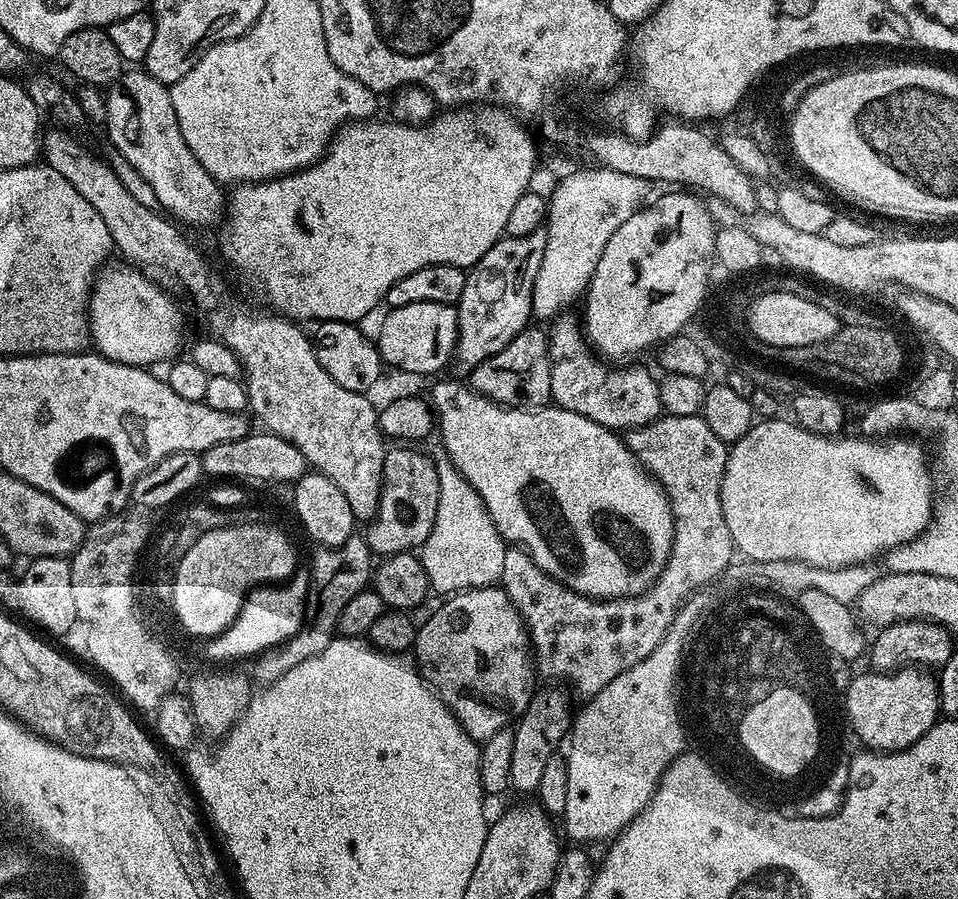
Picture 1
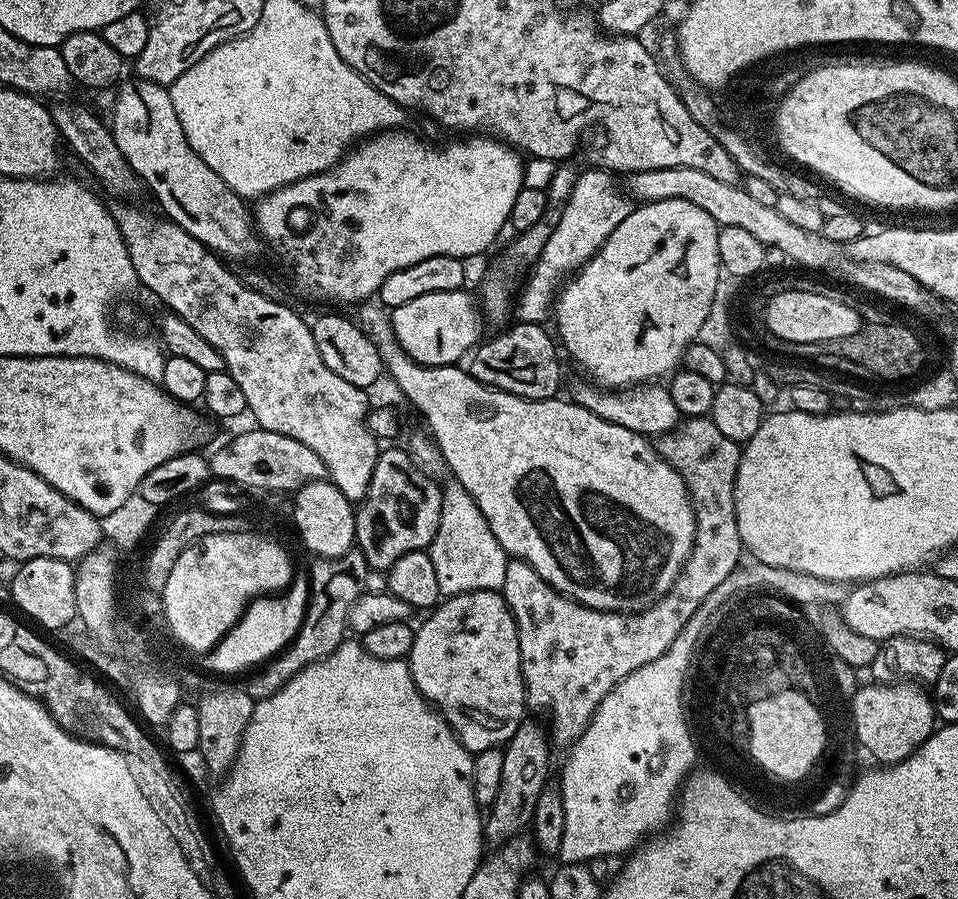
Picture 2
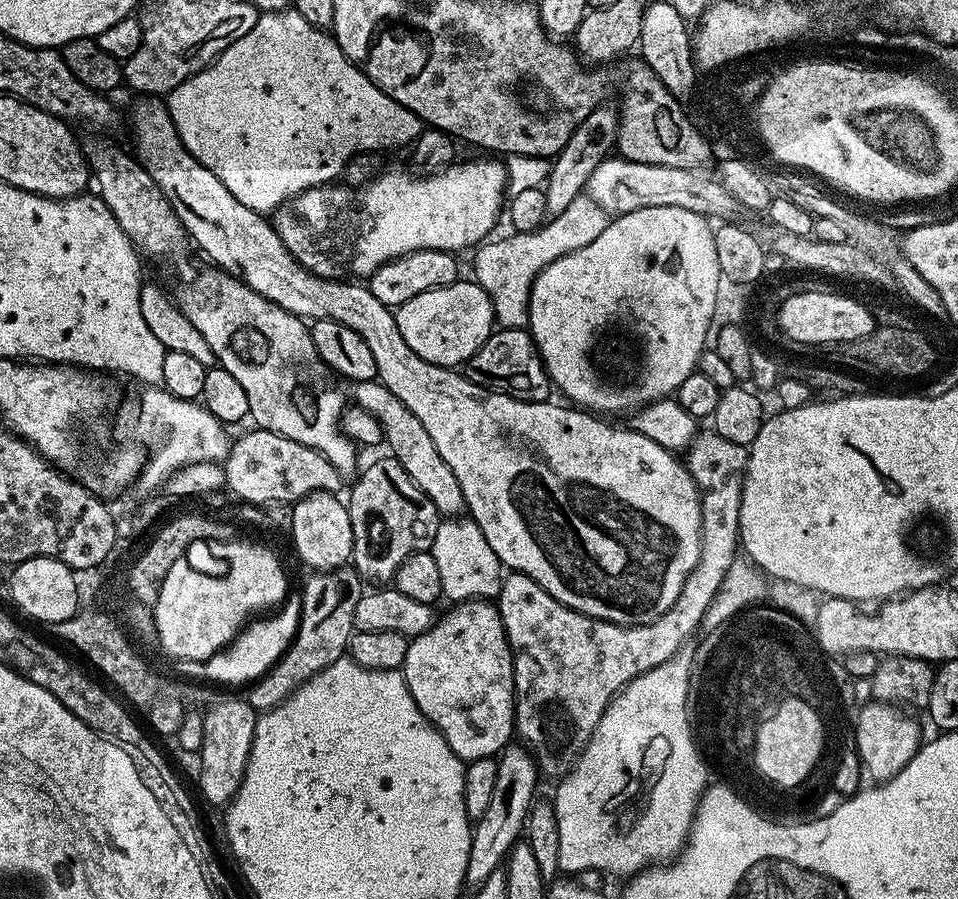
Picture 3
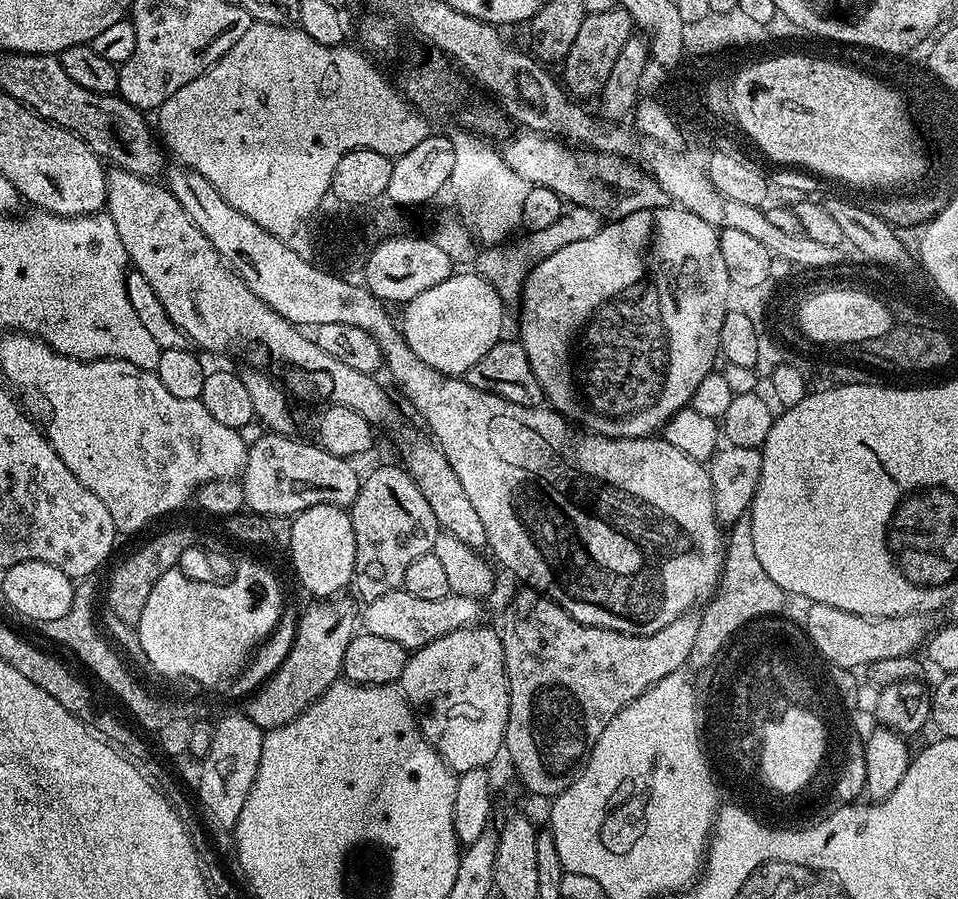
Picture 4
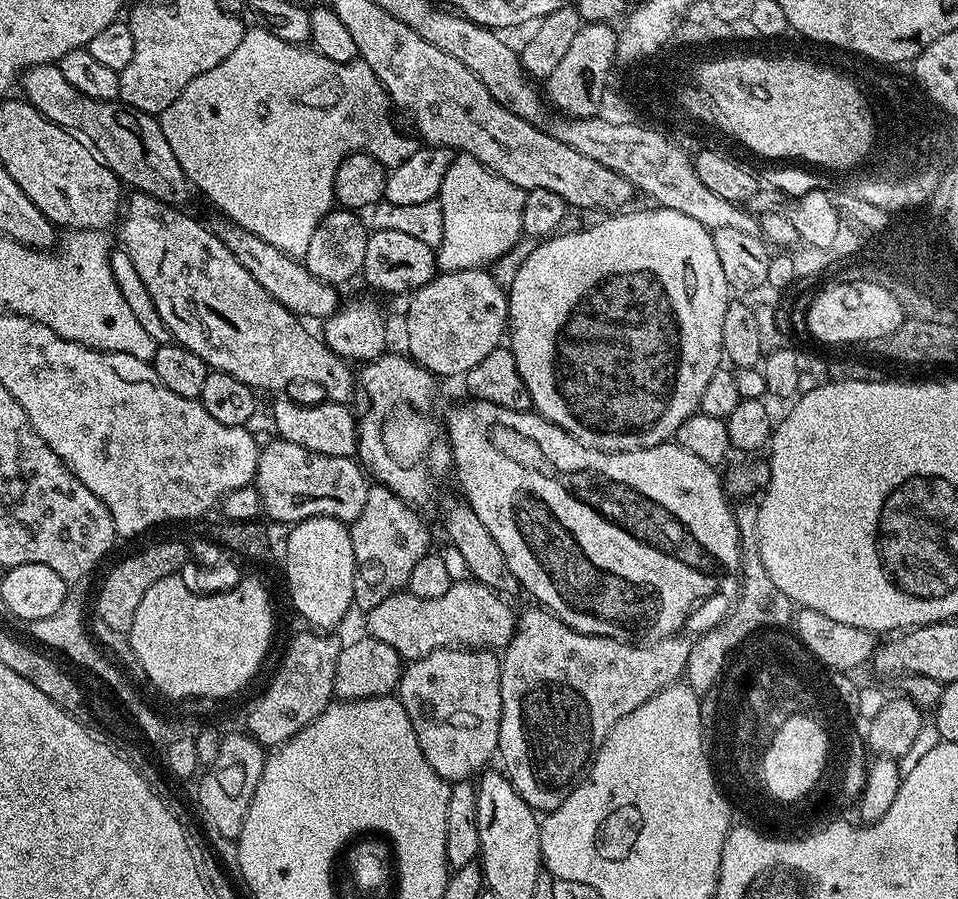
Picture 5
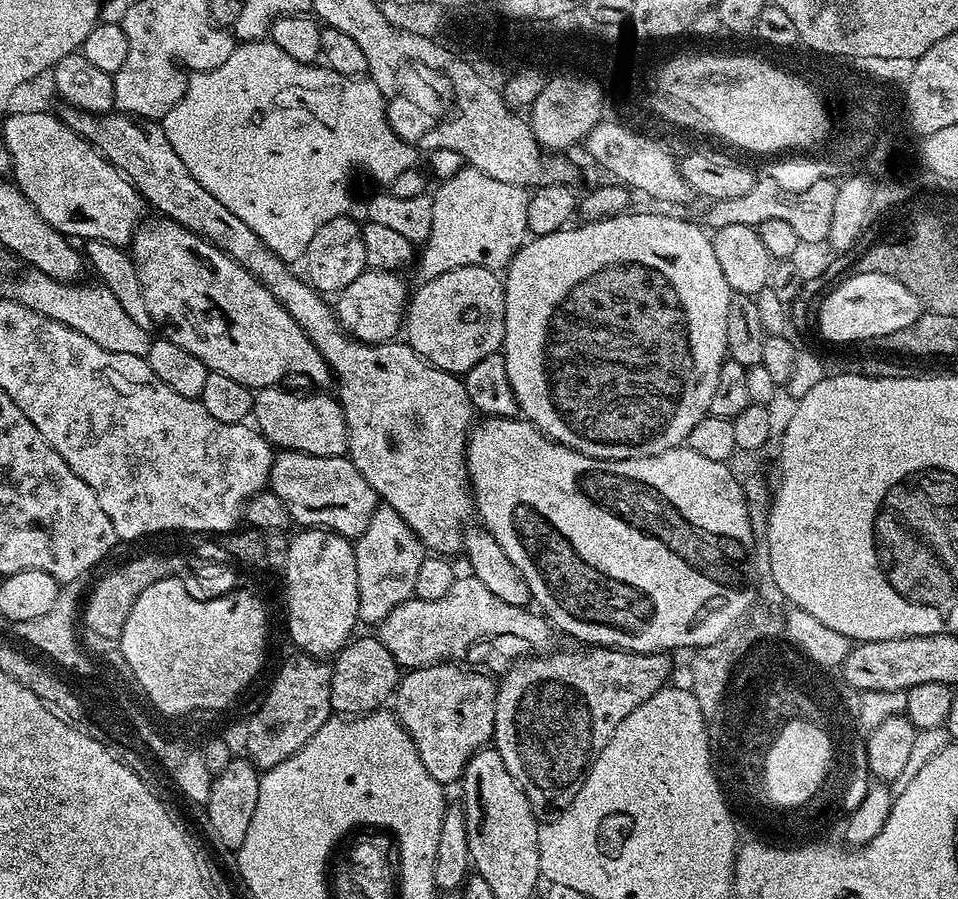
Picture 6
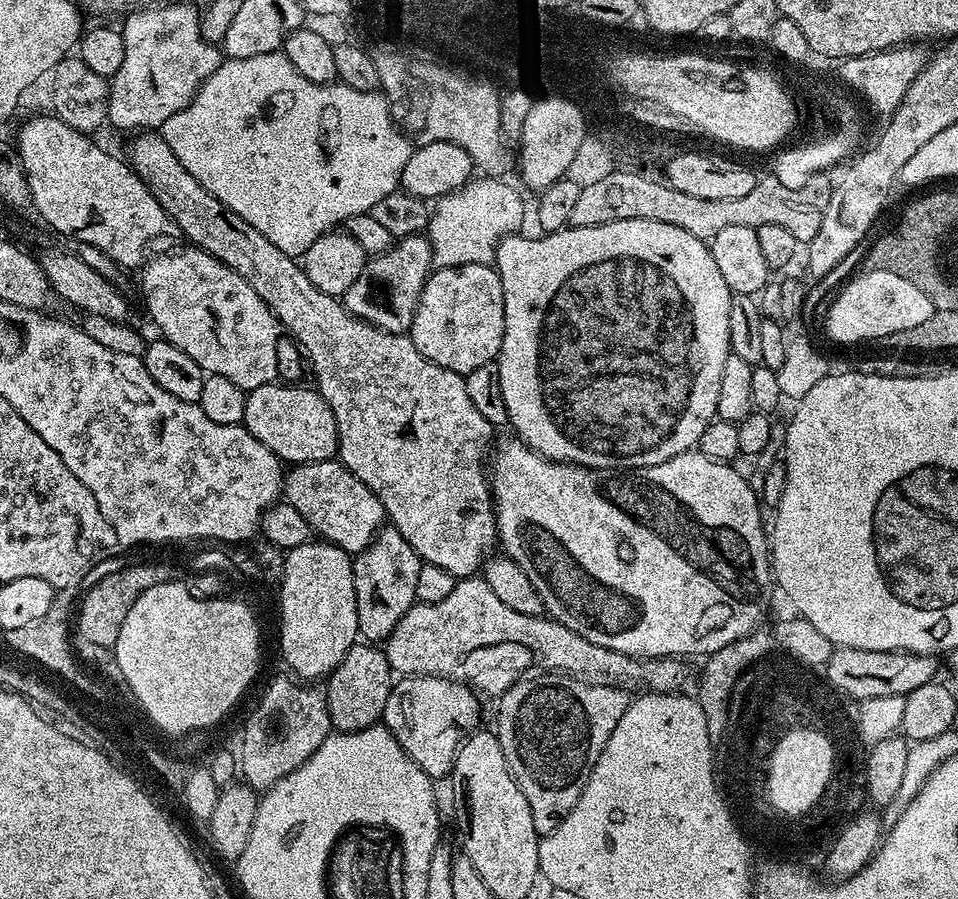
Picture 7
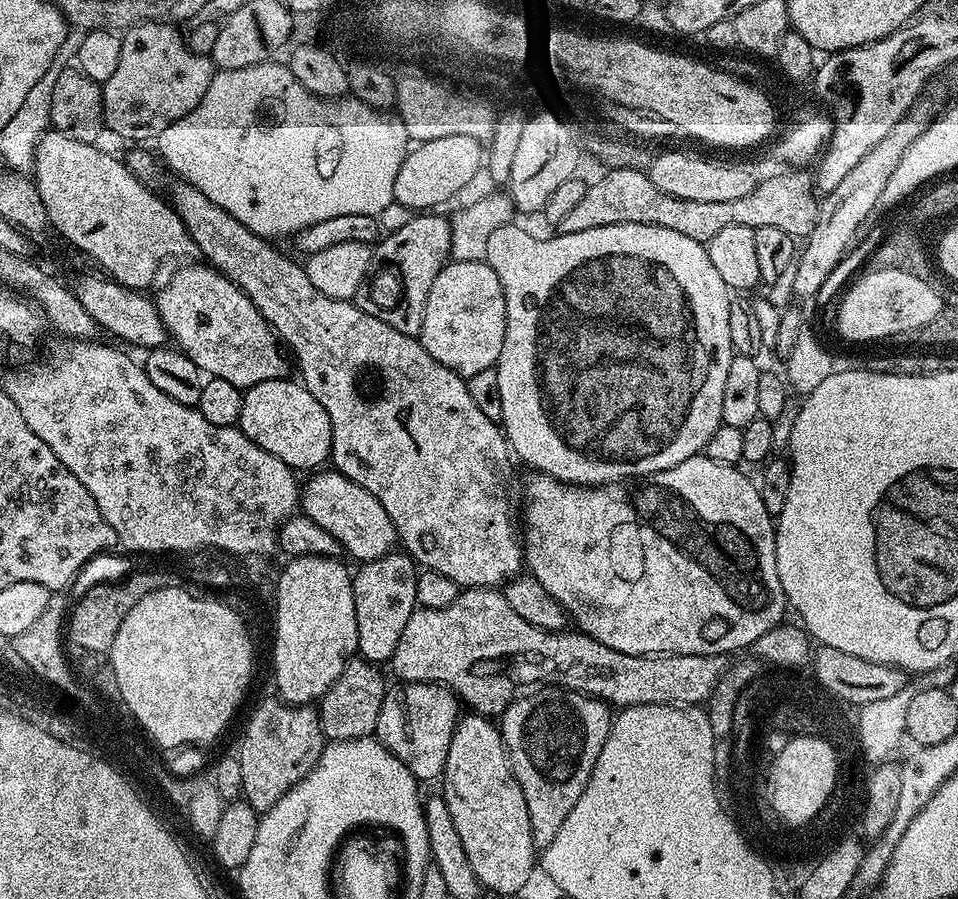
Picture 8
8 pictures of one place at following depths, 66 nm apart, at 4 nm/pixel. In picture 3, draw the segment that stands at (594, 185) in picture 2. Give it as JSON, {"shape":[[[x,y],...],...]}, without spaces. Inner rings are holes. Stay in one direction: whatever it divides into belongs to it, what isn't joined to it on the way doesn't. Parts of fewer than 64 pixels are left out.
{"shape":[[[581,194],[558,218],[548,220],[533,233],[512,232],[510,236],[498,240],[492,238],[483,241],[473,253],[472,276],[491,298],[497,325],[508,329],[527,327],[529,296],[537,274],[558,258],[574,250],[582,250],[582,246],[590,246],[590,242],[594,242],[594,238],[606,230],[609,219],[608,213],[603,212],[588,195]]]}

